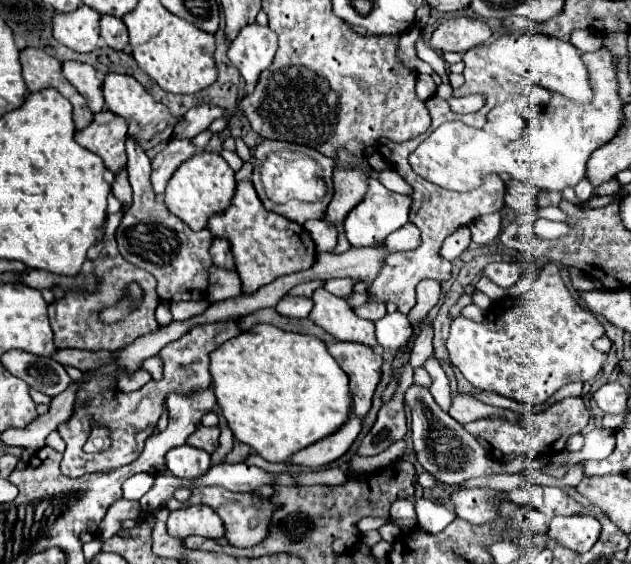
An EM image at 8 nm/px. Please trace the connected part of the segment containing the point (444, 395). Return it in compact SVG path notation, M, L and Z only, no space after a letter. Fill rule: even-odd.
M434 356L424 364L424 368L428 370L428 374L430 374L432 380L434 380L432 386L430 386L430 394L434 396L434 400L438 402L438 406L440 406L442 410L448 410L452 396L450 396L450 380L448 380L446 372L442 370L442 366L438 364L438 360L436 360Z

